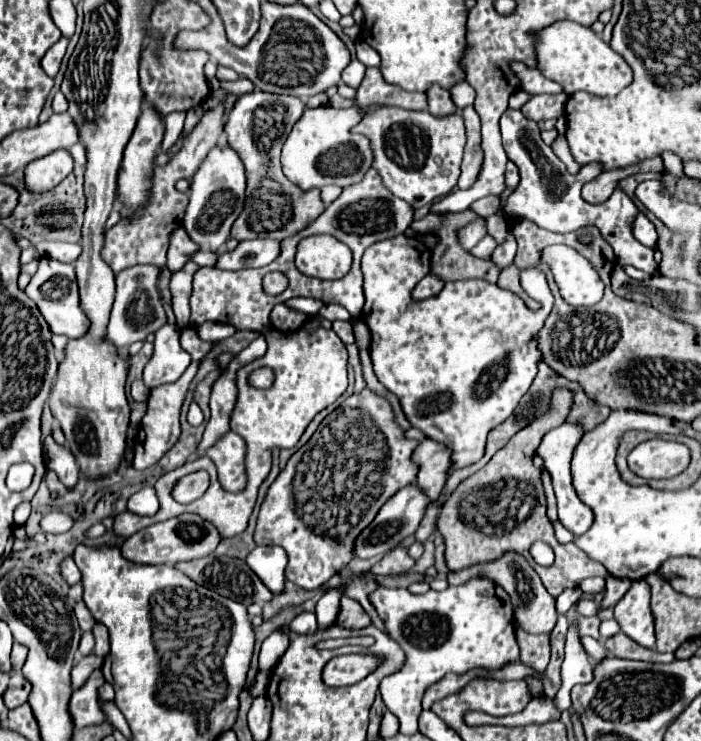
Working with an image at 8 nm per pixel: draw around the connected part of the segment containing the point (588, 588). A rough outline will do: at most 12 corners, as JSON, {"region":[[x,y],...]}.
{"region":[[603,577],[584,579],[583,593],[599,593],[605,589]]}

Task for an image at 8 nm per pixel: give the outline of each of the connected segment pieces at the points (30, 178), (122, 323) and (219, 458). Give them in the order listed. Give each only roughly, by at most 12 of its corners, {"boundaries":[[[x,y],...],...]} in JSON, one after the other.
{"boundaries":[[[67,149],[25,167],[29,191],[49,191],[73,171]],[[135,265],[115,281],[107,325],[113,345],[145,341],[167,323],[159,267]],[[229,431],[207,453],[223,489],[245,489],[245,441]]]}

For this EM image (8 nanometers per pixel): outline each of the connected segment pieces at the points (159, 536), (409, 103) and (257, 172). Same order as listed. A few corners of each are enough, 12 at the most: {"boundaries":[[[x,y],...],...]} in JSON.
{"boundaries":[[[199,515],[155,523],[123,543],[125,559],[175,565],[221,541]],[[369,67],[357,89],[359,107],[387,105],[427,109],[425,93],[389,85],[377,67]],[[241,95],[225,133],[247,197],[231,237],[283,241],[323,213],[281,171],[305,105]]]}

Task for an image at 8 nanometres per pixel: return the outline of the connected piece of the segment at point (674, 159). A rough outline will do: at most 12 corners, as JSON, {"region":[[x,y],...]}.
{"region":[[661,153],[665,171],[683,175],[683,163],[675,153]]}

